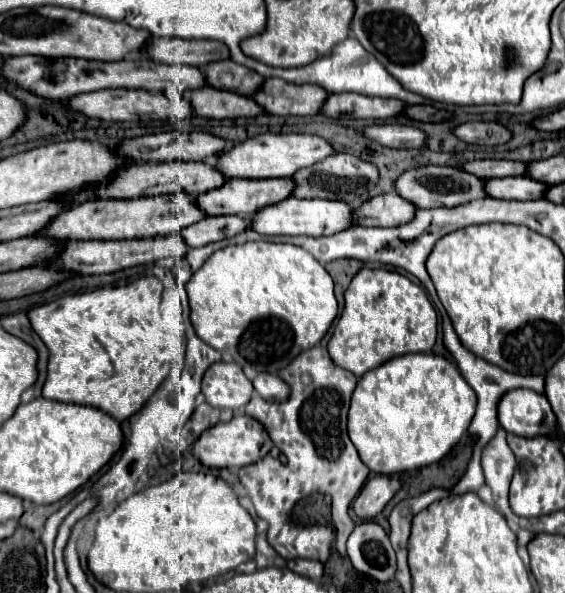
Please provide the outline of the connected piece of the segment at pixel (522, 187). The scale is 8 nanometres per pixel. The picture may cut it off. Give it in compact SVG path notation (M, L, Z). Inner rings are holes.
M511 176L511 178L489 178L483 182L483 190L489 198L535 200L543 198L545 186L527 176Z

